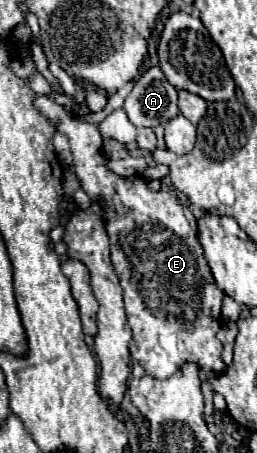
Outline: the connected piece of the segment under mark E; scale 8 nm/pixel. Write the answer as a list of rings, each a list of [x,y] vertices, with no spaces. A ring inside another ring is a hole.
[[[35,94],[33,104],[57,132],[69,138],[73,168],[81,188],[91,200],[101,202],[105,208],[111,260],[123,288],[127,320],[133,330],[129,344],[131,358],[143,366],[145,374],[159,380],[175,374],[185,362],[193,362],[209,372],[227,370],[227,364],[221,360],[223,344],[217,338],[223,292],[215,286],[197,230],[185,218],[177,196],[169,190],[149,190],[143,176],[123,178],[111,172],[95,124],[79,120],[69,108],[45,94]]]

